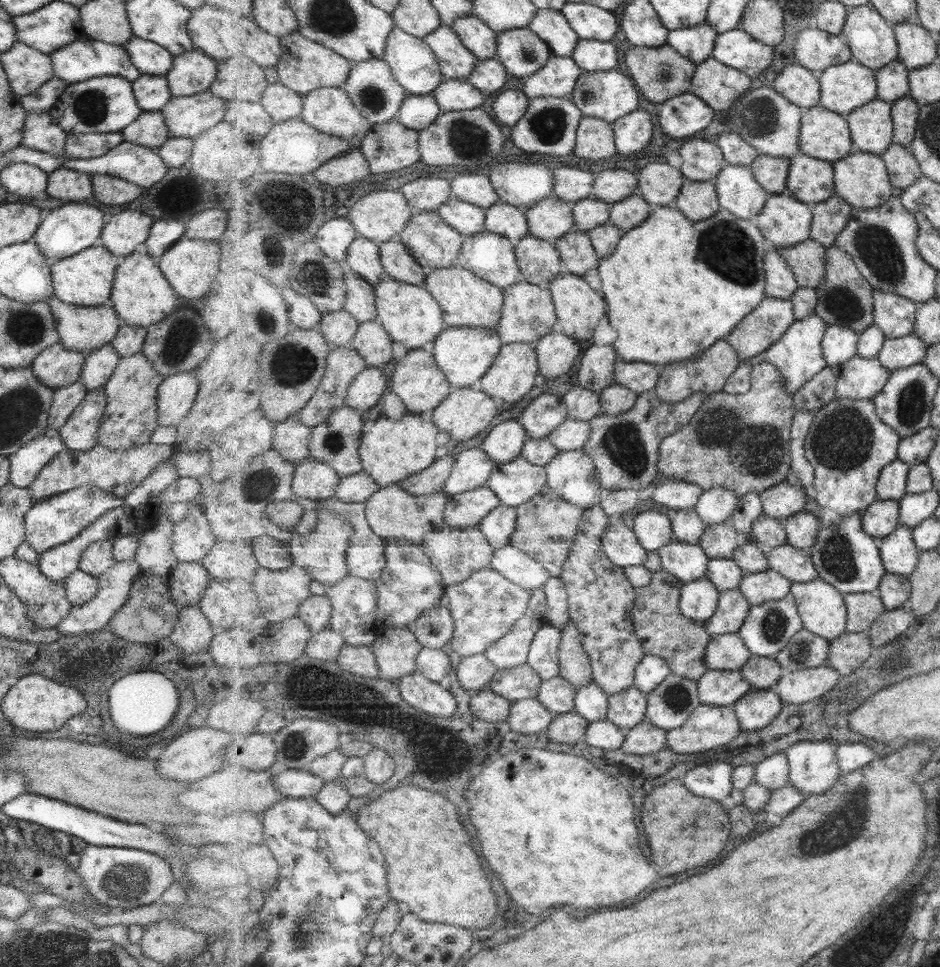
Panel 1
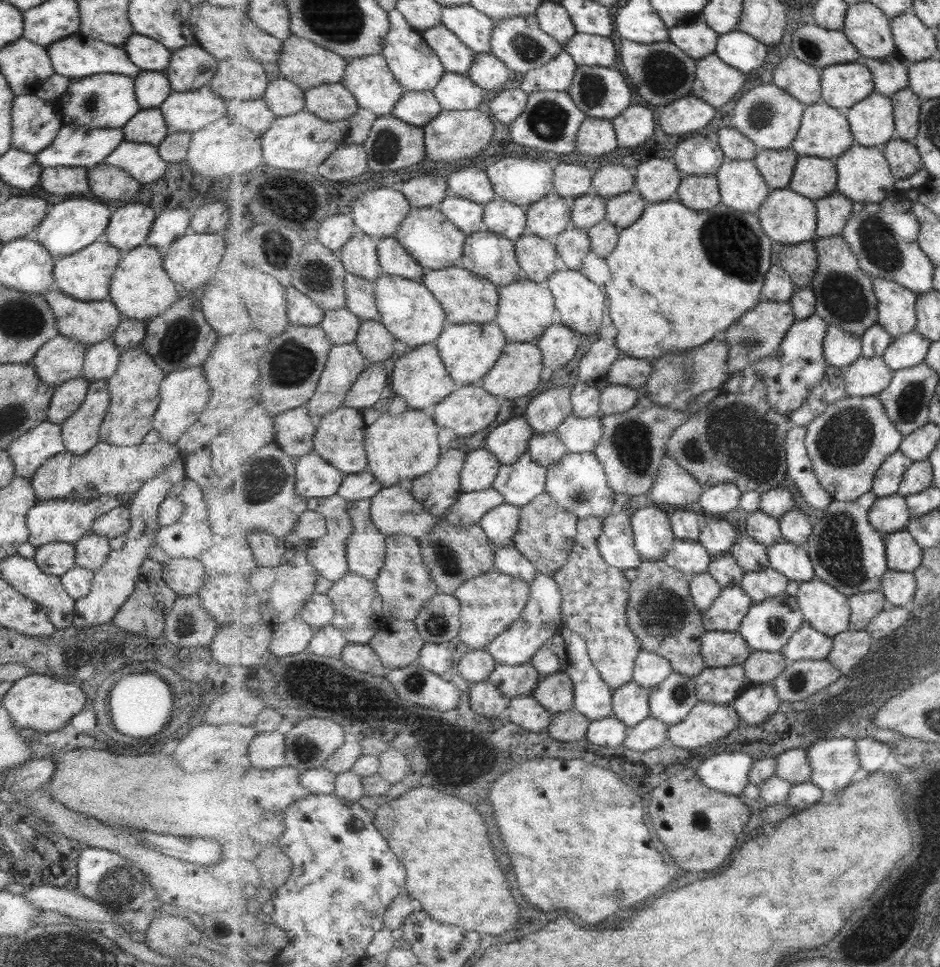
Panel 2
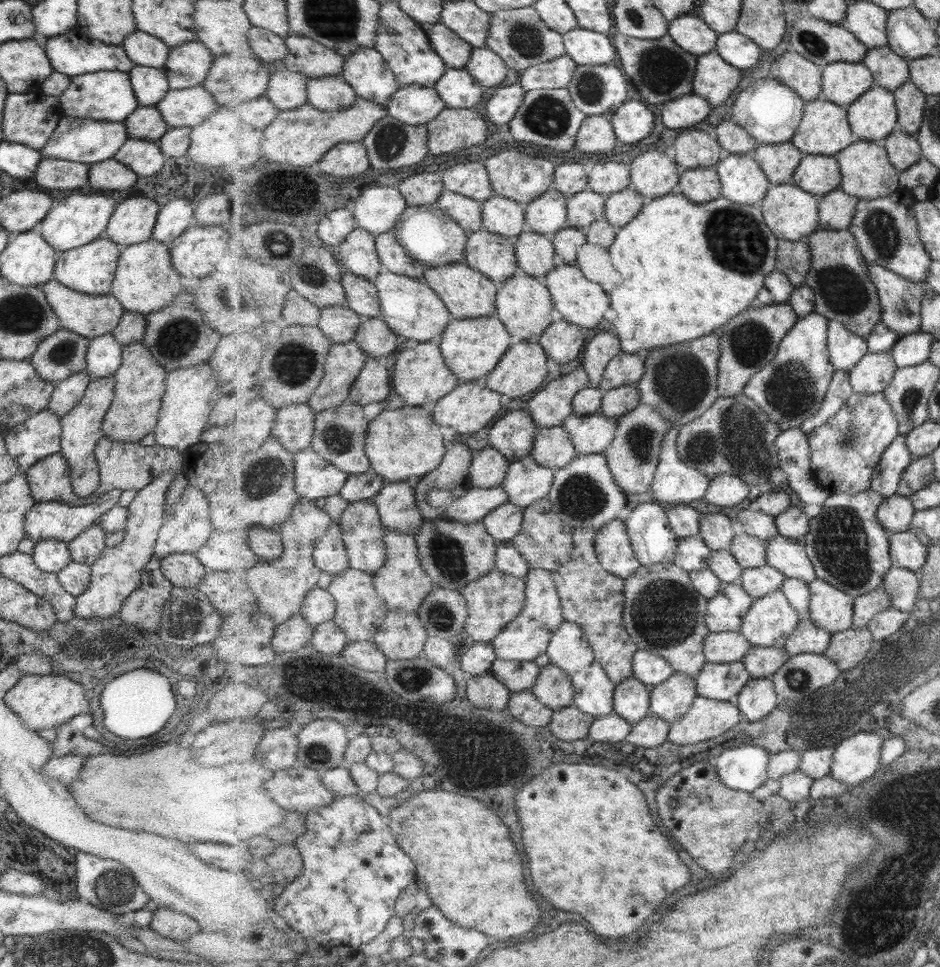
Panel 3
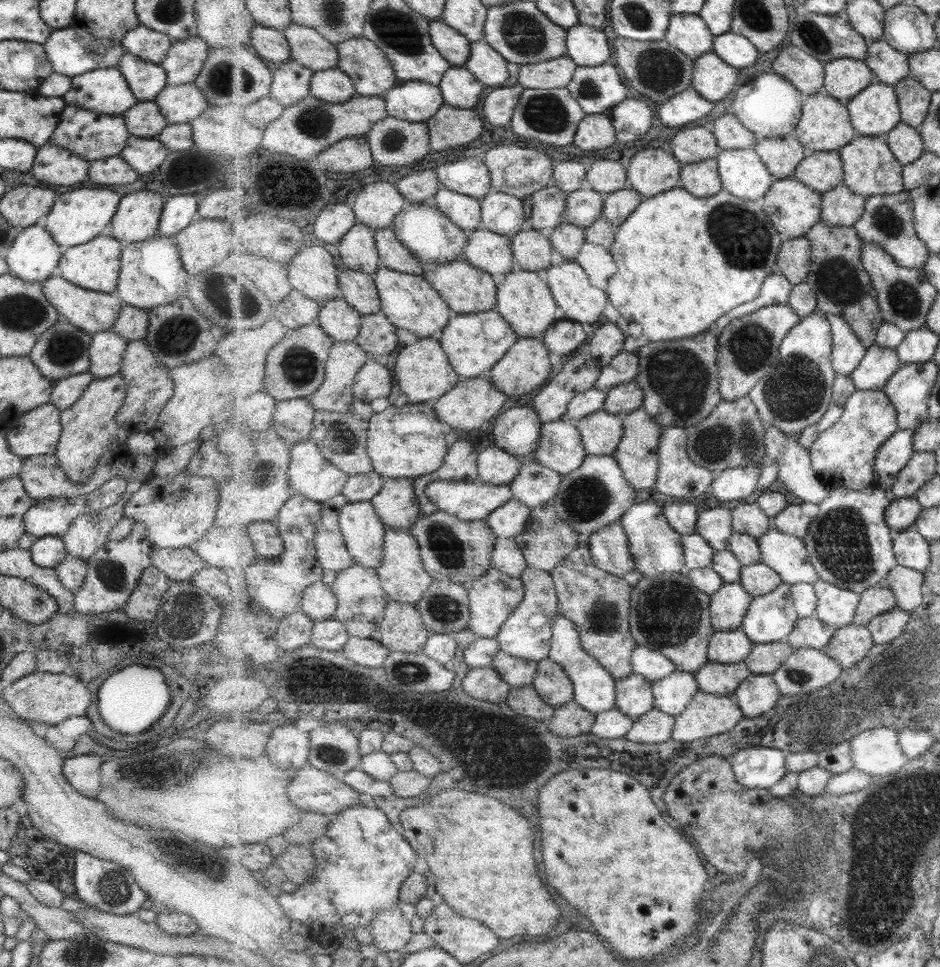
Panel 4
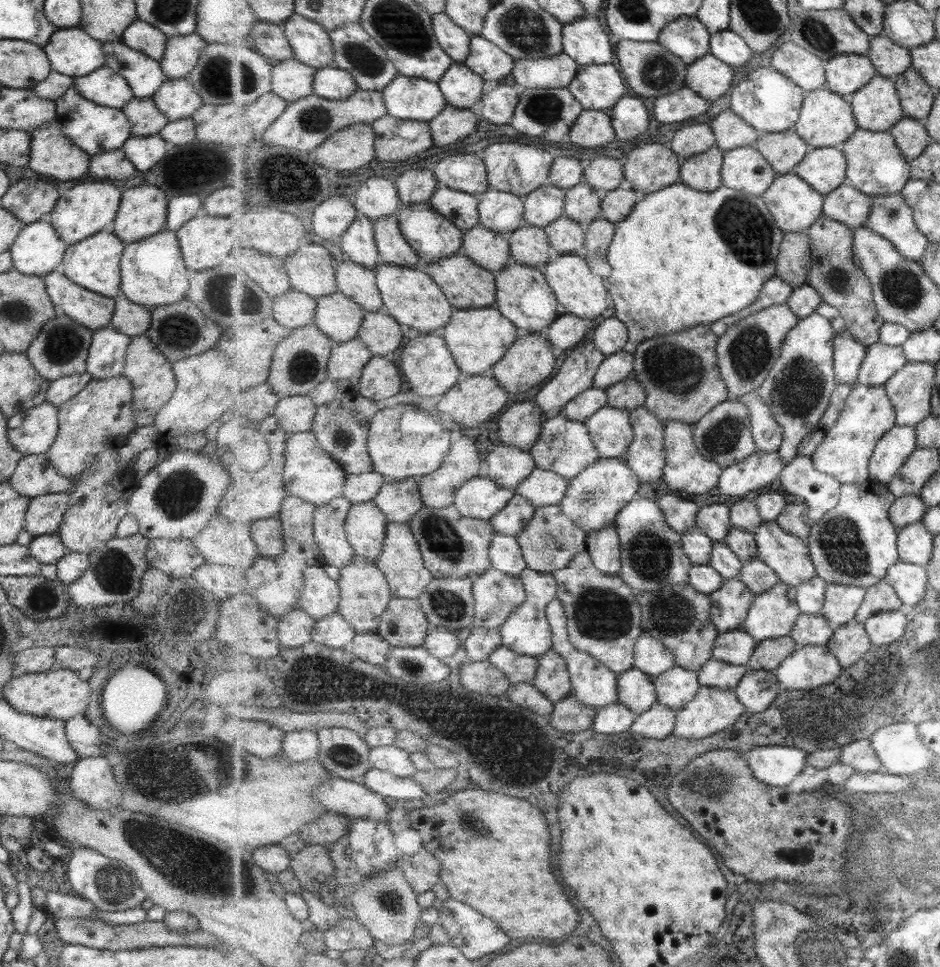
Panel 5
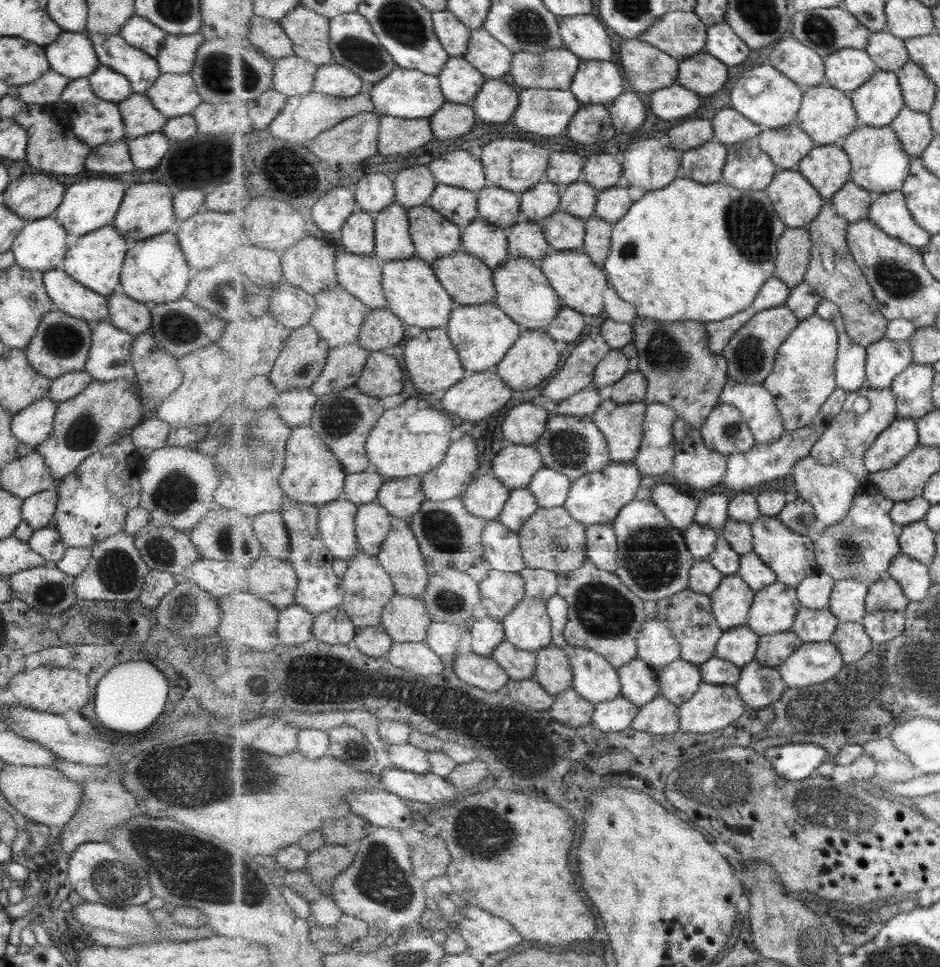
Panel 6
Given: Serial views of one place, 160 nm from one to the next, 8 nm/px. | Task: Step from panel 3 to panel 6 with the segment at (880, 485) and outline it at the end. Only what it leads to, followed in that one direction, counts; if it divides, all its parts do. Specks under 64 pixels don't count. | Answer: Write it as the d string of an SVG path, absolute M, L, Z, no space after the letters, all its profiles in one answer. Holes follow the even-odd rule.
M898 419L883 431L866 453L866 467L870 473L889 470L920 444L918 422Z

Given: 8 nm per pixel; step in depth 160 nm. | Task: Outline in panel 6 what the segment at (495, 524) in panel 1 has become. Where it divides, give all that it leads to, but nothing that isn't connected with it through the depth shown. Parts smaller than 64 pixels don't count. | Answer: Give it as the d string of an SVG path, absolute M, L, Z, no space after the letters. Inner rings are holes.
M528 487L512 489L510 499L501 516L498 517L503 525L519 534L523 526L539 510L538 497Z

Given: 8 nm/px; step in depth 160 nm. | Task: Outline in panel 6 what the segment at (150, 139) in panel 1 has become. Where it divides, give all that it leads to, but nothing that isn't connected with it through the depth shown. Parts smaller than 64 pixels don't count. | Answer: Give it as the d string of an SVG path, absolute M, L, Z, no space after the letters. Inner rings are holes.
M133 92L117 103L117 110L124 124L125 138L129 139L160 132L168 119L153 108L151 101L144 94Z

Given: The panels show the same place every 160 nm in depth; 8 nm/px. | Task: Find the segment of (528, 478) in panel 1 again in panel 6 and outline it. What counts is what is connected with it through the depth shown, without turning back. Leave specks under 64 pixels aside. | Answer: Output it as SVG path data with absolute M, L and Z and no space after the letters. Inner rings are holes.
M544 466L531 479L528 488L538 497L540 507L567 507L572 483L573 480L562 472Z

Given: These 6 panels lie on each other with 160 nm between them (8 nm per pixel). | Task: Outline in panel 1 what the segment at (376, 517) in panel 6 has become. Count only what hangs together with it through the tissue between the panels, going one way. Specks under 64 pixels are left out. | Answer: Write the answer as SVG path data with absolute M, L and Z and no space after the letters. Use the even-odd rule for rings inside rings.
M336 496L325 501L332 512L347 518L354 526L350 547L346 552L350 574L365 580L376 581L387 564L387 540L371 529L366 518L366 503L347 503Z

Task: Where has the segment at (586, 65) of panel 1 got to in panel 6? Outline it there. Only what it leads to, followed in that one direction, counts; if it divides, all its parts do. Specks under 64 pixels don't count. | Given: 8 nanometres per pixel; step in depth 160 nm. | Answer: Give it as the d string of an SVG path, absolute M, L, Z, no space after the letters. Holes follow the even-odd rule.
M569 16L561 18L560 32L565 48L582 60L613 61L615 50L611 38L595 16Z

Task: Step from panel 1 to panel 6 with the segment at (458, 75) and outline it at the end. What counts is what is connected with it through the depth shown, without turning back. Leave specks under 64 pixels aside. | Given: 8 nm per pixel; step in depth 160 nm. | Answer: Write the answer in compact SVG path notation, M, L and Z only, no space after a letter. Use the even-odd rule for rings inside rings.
M449 10L432 12L434 31L446 52L453 57L464 57L470 48L472 29Z

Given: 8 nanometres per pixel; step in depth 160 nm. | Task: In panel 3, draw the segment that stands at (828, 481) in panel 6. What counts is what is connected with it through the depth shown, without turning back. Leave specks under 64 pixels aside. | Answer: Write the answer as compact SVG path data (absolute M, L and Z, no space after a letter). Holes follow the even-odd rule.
M801 428L782 431L775 448L779 454L779 468L787 475L788 486L804 503L801 510L809 518L815 518L833 492L823 488L815 476L809 434Z

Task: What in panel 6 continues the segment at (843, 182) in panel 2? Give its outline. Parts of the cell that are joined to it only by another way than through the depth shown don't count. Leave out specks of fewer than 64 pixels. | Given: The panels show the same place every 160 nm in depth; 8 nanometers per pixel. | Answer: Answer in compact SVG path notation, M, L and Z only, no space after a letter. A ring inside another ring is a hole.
M859 125L840 145L851 157L850 178L855 184L872 191L873 194L902 190L910 175L913 158L891 125L881 128Z

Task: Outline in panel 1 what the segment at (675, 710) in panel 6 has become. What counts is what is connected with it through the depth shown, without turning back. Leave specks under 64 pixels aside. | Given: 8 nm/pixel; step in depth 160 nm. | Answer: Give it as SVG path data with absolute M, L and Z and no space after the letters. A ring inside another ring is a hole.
M647 720L626 733L623 752L650 755L668 747L668 731Z

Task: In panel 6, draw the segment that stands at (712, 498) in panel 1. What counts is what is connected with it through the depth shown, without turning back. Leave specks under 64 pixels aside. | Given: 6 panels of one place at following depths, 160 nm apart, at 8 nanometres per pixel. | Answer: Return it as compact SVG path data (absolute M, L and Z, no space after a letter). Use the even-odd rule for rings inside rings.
M837 388L830 399L827 400L827 403L822 406L822 411L819 412L819 415L815 417L815 421L809 427L795 431L785 431L777 442L772 444L757 443L750 452L729 455L728 469L723 480L727 488L735 493L742 493L749 491L753 486L764 484L765 481L791 474L793 466L798 464L799 460L812 455L813 448L821 435L827 431L827 428L831 427L831 424L843 411L848 396L849 394L845 390Z

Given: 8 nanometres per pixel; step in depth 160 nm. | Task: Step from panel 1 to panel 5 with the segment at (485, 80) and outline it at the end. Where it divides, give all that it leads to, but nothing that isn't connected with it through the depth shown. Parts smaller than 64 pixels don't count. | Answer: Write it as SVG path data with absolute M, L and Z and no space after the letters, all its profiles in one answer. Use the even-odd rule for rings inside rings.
M482 35L471 40L470 56L464 63L479 73L489 86L501 83L505 76L512 74L516 59L503 51L493 41Z

